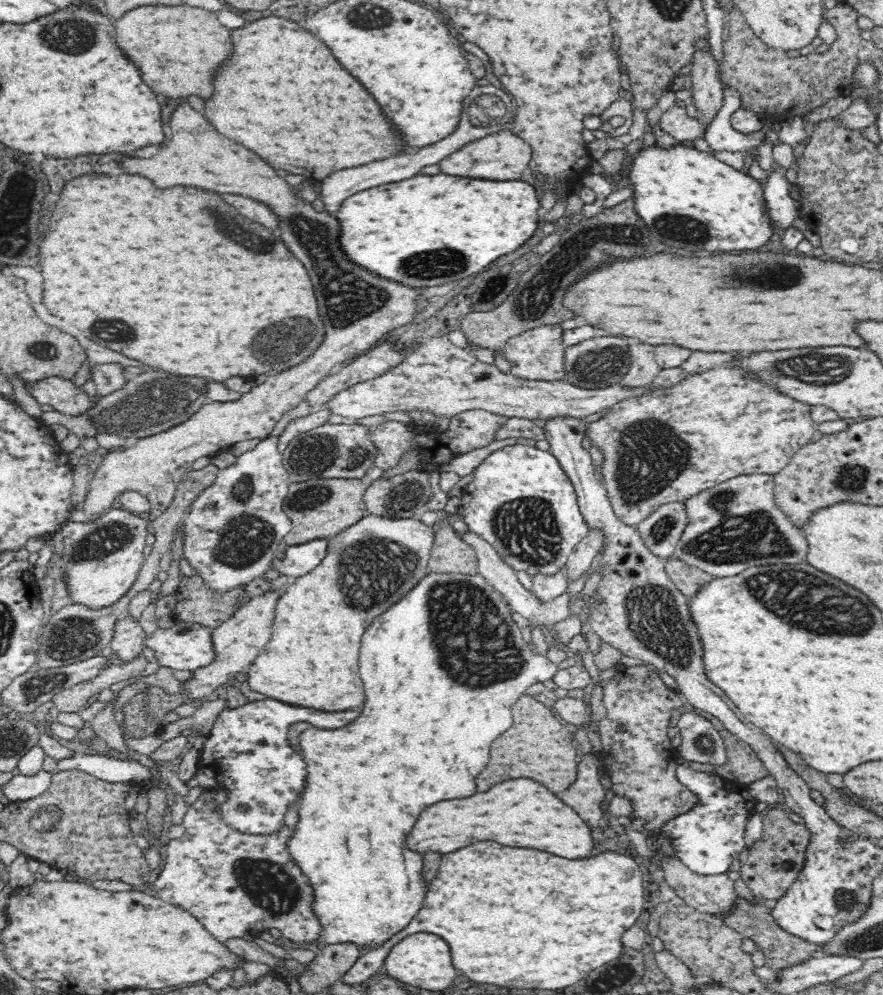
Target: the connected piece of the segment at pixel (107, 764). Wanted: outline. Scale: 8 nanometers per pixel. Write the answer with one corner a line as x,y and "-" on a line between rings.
75,753
71,758
55,762
54,772
78,770
94,776
99,781
110,783
148,782
149,768
134,760
118,760
106,756

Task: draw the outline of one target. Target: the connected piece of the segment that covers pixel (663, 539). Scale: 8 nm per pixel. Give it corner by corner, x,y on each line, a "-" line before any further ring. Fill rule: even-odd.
672,502
660,506
646,520
637,524
636,529
652,554
667,560
675,552
687,524
685,504

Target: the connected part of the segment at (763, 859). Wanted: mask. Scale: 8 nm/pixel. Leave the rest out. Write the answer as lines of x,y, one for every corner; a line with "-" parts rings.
770,807
761,815
763,833
751,844
748,858
741,864
739,873
755,897
778,900
796,882
805,863
805,850
811,834
804,823
795,824
783,810

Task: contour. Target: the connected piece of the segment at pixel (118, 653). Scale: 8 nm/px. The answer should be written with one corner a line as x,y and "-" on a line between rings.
126,615
114,623
114,632
109,654
116,663
130,662
136,656
142,654
142,642
146,639
146,633
136,619

